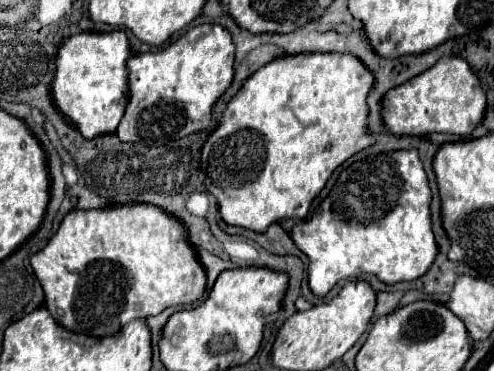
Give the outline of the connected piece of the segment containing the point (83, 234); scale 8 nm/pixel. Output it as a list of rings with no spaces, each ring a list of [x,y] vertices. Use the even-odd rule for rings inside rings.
[[[111,205],[99,209],[69,211],[59,231],[49,245],[31,257],[31,267],[45,291],[47,309],[57,315],[57,321],[81,335],[113,335],[119,323],[131,319],[147,319],[159,315],[167,307],[195,303],[207,287],[205,267],[201,265],[195,247],[189,243],[187,227],[171,213],[163,213],[155,205]]]

